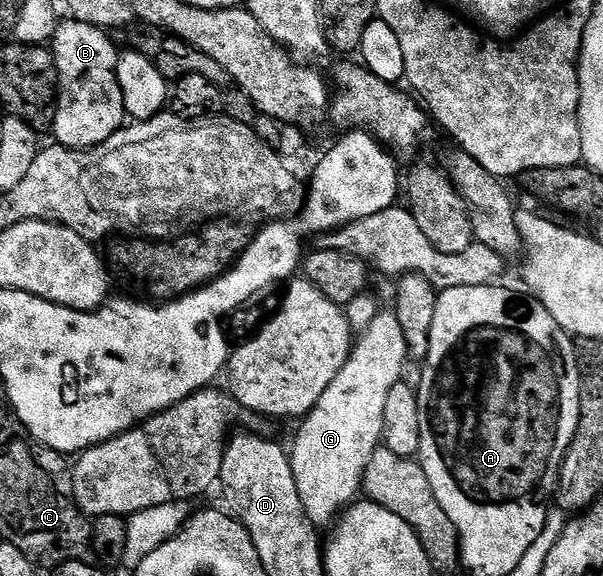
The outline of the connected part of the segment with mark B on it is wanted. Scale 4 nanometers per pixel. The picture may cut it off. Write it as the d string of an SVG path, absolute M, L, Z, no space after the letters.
M72 18L60 22L59 28L55 31L53 54L59 74L60 93L53 136L55 135L54 142L60 147L72 147L75 151L86 151L89 147L96 147L109 141L109 137L123 130L128 122L129 116L121 95L121 85L115 72L121 51L120 48L115 48L114 41L107 35L110 34L102 27L94 27Z

